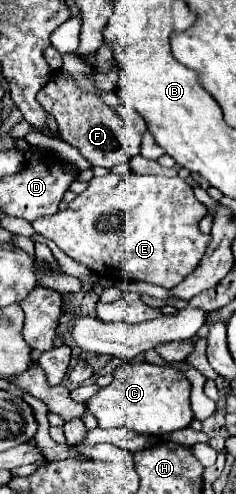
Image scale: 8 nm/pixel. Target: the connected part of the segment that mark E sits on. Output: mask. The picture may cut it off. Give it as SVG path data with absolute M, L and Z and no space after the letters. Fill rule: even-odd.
M110 172L102 178L94 176L88 182L88 188L78 194L66 210L38 218L36 222L32 222L32 226L44 238L56 242L64 254L88 266L100 276L108 274L108 270L114 268L120 272L126 270L132 280L174 288L196 270L210 246L212 238L208 234L202 234L198 228L198 222L204 218L206 212L206 206L196 200L192 188L180 176L140 176L134 172L128 176L116 176Z

